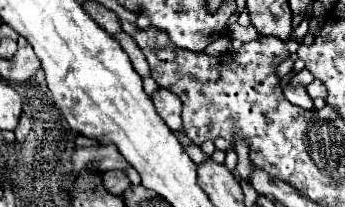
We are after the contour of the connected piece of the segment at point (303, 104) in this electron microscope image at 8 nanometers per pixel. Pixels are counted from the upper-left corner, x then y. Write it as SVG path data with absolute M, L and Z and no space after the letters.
M288 82L288 84L284 86L284 96L286 96L292 104L296 104L296 106L300 106L300 108L304 108L304 110L312 110L312 108L314 108L312 98L306 94L306 86L292 86L292 82Z

